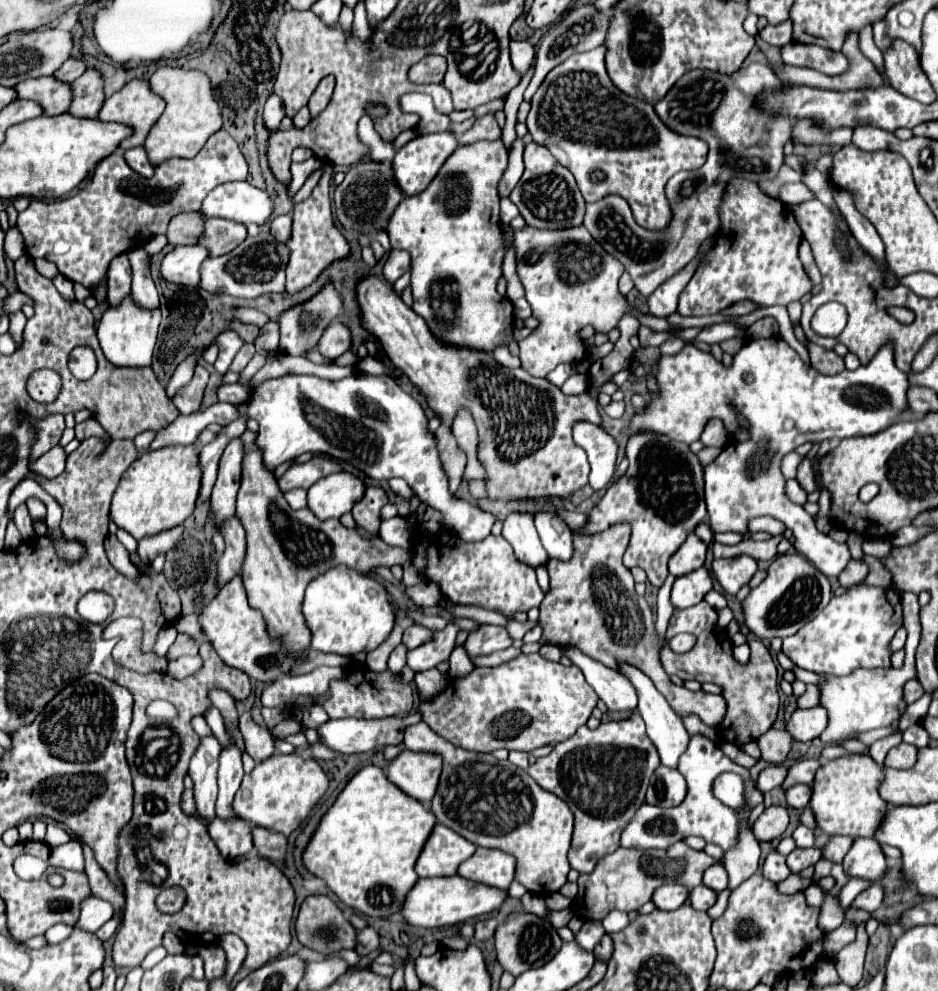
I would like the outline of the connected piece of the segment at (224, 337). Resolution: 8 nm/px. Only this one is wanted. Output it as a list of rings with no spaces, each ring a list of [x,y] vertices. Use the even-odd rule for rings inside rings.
[[[223,331],[221,335],[215,337],[213,345],[219,347],[219,357],[214,363],[214,368],[219,373],[225,374],[239,349],[245,345],[245,341],[233,331]]]

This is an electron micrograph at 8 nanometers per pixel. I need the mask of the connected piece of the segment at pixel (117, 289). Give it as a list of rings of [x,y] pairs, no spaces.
[[[127,255],[115,257],[107,271],[107,301],[109,305],[119,305],[131,291],[131,265]]]

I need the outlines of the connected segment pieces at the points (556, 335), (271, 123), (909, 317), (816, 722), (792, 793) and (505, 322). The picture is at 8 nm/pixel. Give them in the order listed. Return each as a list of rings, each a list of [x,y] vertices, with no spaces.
[[[525,227],[515,231],[515,247],[517,273],[525,289],[525,299],[533,309],[533,317],[539,321],[531,335],[519,341],[521,367],[533,377],[545,377],[545,373],[561,363],[577,365],[583,361],[587,357],[587,349],[579,337],[579,331],[585,325],[595,327],[595,331],[609,333],[621,317],[629,313],[653,331],[667,331],[673,327],[665,319],[641,313],[629,305],[617,287],[623,265],[611,257],[585,227],[563,231]]]
[[[271,95],[265,103],[265,109],[263,109],[263,121],[269,129],[277,129],[281,119],[285,117],[285,109],[281,105],[281,97],[277,95]]]
[[[891,307],[889,309],[889,315],[893,315],[897,321],[901,323],[911,323],[913,321],[913,311],[911,309],[905,309],[905,307]]]
[[[811,707],[811,709],[797,709],[789,723],[785,725],[785,731],[799,743],[809,743],[815,737],[823,733],[827,727],[827,713],[823,707]]]
[[[795,785],[795,787],[791,787],[785,793],[785,797],[787,797],[789,807],[805,809],[809,805],[809,801],[811,801],[811,787],[807,787],[807,785]]]
[[[501,139],[459,146],[439,169],[429,187],[417,195],[405,197],[389,219],[387,235],[393,249],[403,249],[411,255],[411,289],[415,299],[413,311],[419,313],[427,321],[429,329],[445,343],[493,351],[495,345],[513,341],[513,307],[511,303],[501,303],[501,295],[495,289],[505,255],[497,191],[505,169],[507,151]]]

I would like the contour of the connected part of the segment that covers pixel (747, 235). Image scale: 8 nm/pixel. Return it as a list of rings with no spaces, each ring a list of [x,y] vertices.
[[[735,179],[725,191],[721,219],[723,225],[713,253],[701,261],[679,297],[677,311],[681,315],[717,313],[743,299],[751,299],[763,307],[789,305],[811,293],[813,283],[807,273],[797,273],[801,265],[797,257],[801,229],[787,205],[763,195],[753,181]]]

